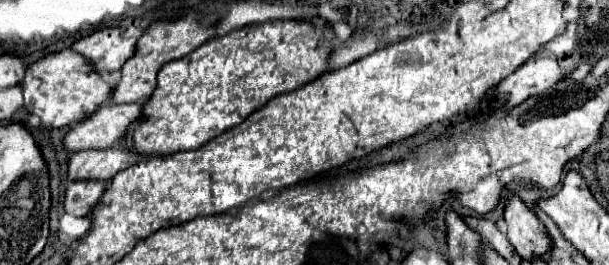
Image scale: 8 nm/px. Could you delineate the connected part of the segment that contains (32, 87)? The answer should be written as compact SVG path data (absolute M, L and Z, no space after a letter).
M69 48L47 54L37 62L29 64L25 78L19 86L25 96L25 106L33 110L35 104L35 116L39 116L41 122L51 128L65 128L87 118L103 102L107 102L111 94L111 86L99 78L99 74L93 70L87 58Z

